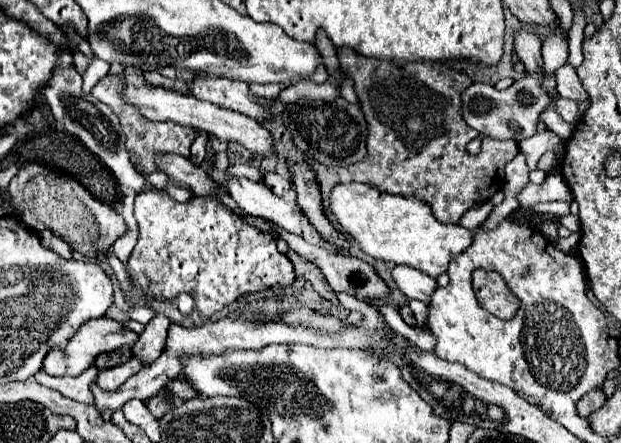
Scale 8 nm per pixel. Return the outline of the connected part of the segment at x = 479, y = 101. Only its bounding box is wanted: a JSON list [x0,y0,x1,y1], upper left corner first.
[461,73,551,143]

